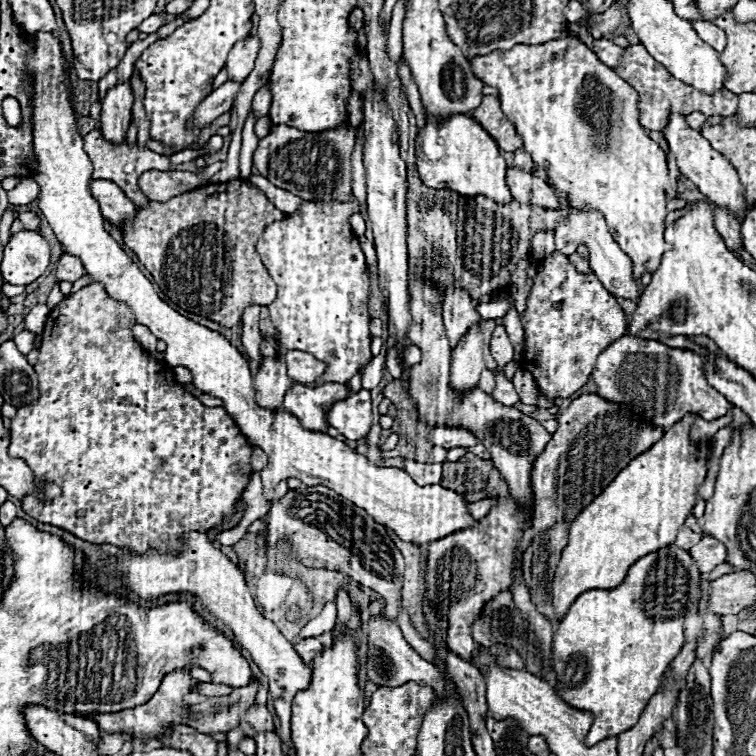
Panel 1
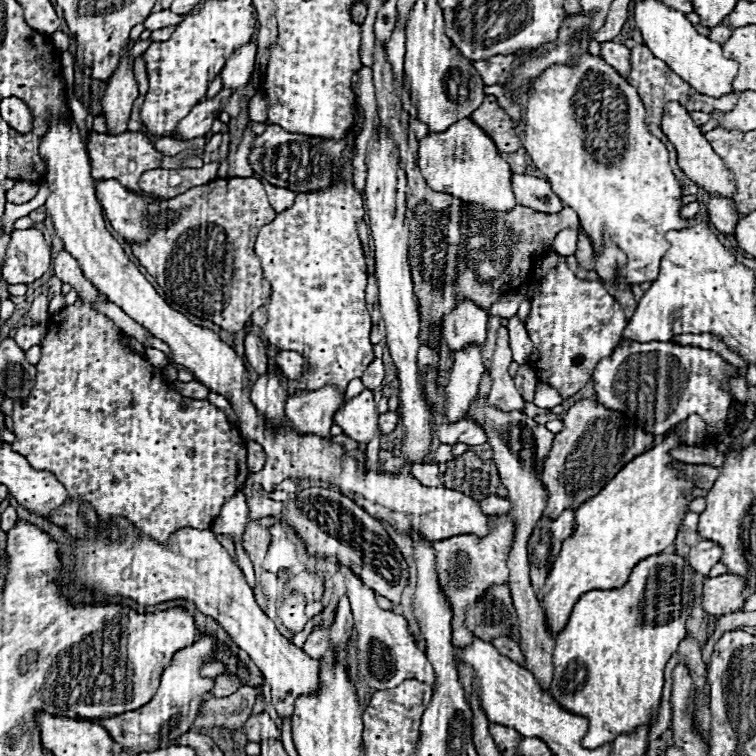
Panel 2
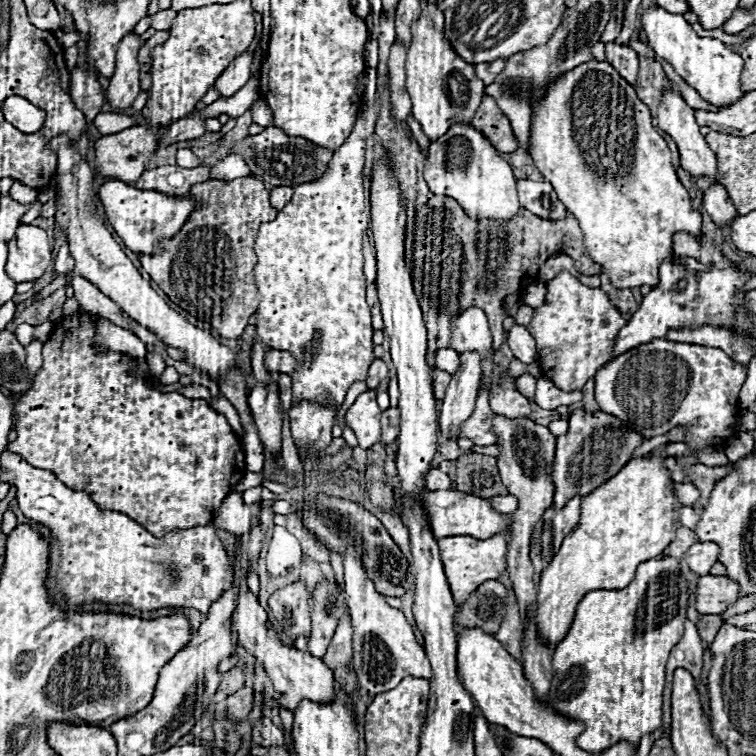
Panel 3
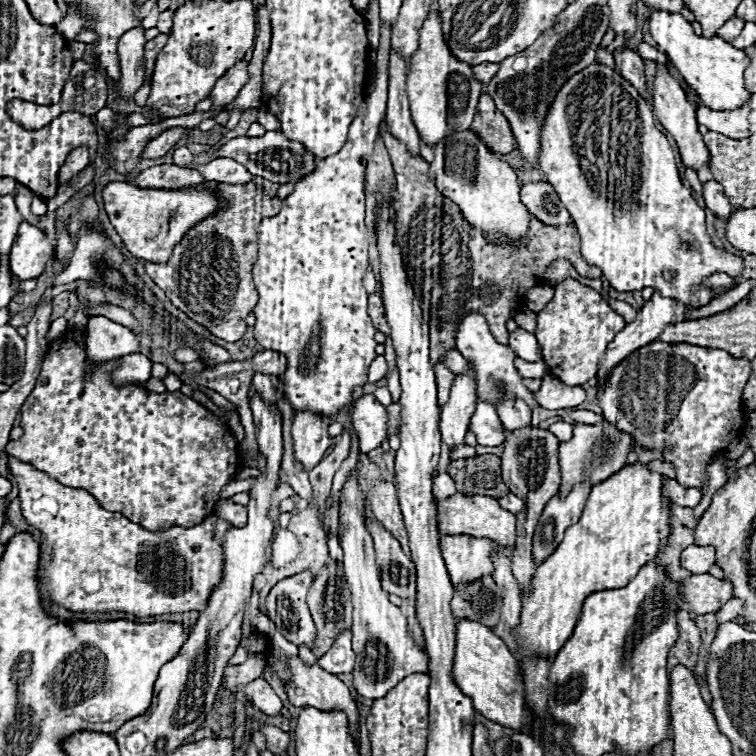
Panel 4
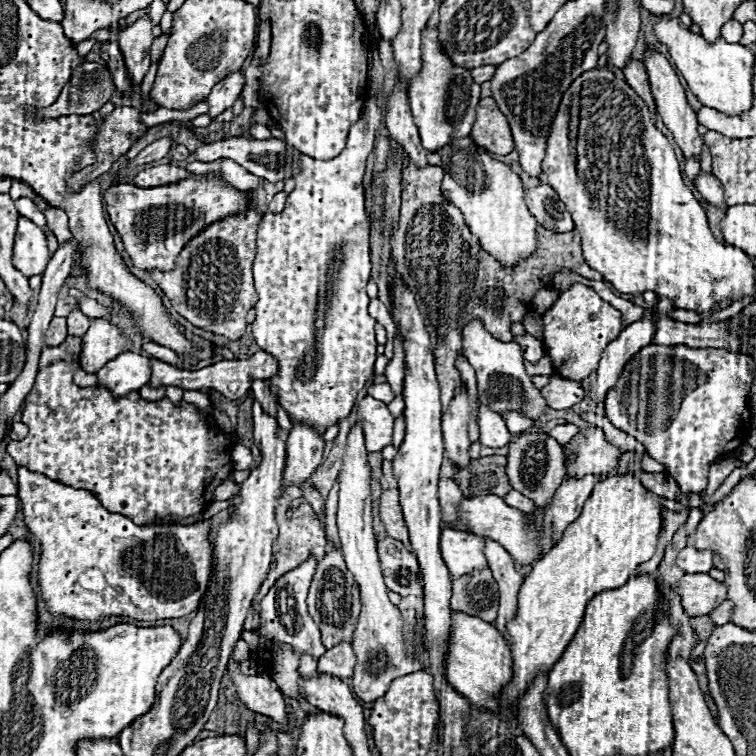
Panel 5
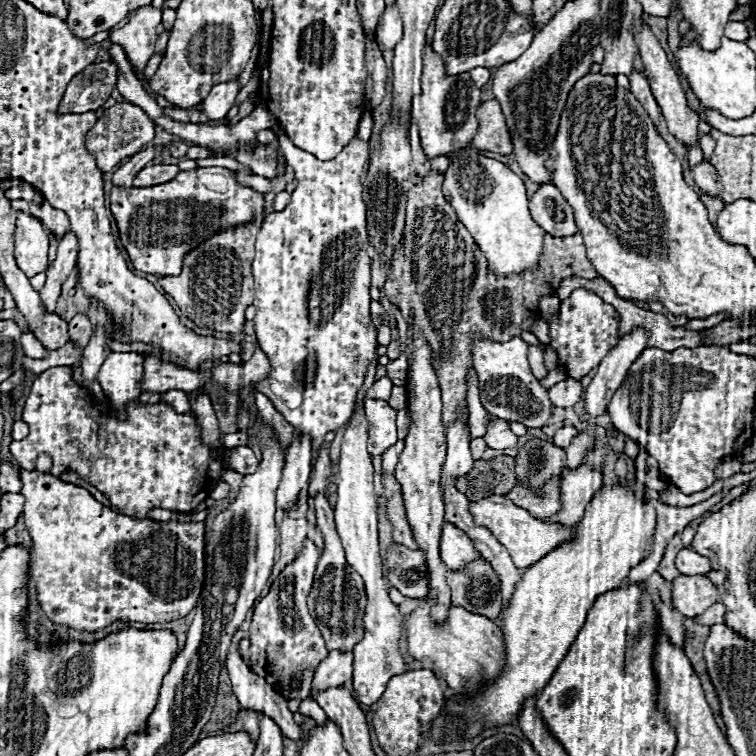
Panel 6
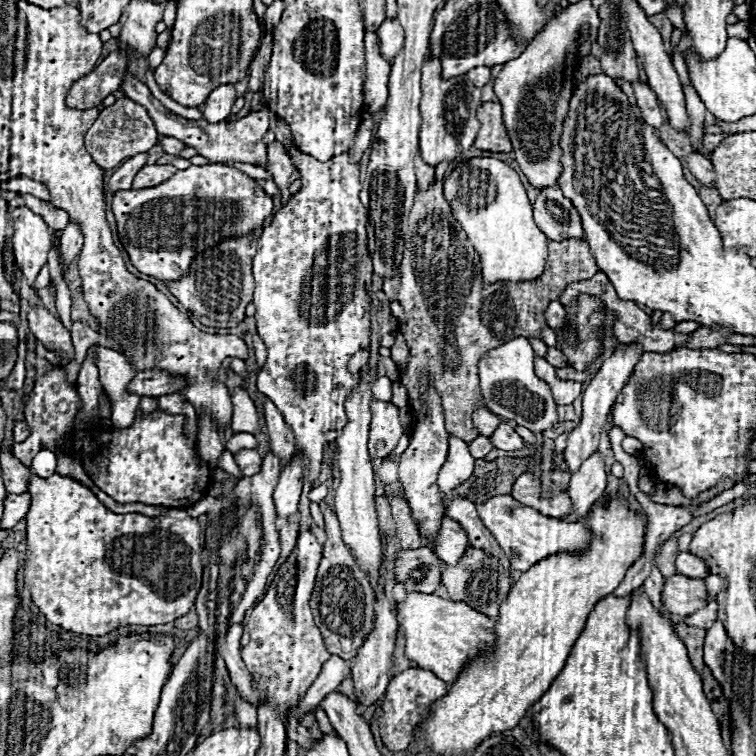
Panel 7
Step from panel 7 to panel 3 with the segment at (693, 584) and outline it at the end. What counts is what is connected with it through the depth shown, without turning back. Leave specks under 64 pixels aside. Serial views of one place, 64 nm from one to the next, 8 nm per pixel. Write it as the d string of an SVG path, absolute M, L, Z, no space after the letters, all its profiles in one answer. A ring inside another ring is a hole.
M700 576L696 584L696 610L700 614L722 614L740 596L740 586L728 576Z

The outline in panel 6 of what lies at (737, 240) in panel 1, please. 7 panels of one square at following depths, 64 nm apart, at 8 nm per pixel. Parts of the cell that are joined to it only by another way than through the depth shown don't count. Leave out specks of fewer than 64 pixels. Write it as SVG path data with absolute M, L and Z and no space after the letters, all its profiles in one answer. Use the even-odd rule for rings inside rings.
M700 162L700 164L692 170L692 176L694 176L696 186L702 190L702 194L706 194L706 196L720 196L722 184L720 184L718 174L716 174L716 170L712 168L712 164Z

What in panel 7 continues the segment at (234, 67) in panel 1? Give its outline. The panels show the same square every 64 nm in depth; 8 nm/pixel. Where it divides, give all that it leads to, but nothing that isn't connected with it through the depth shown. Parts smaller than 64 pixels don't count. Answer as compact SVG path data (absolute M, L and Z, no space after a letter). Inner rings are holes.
M220 84L216 86L210 96L206 98L204 102L204 118L210 122L210 124L216 124L216 122L222 122L230 116L230 108L236 100L236 90L234 90L234 84Z

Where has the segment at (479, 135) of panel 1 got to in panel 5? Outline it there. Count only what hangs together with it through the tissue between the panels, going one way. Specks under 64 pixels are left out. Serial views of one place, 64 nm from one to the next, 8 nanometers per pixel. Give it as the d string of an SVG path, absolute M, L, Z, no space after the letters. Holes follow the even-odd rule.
M472 136L454 138L438 150L446 172L442 180L442 194L462 210L472 234L476 234L486 252L492 252L504 266L518 264L524 256L536 250L536 220L524 204L524 188L516 172L500 160L494 160ZM462 154L462 158L454 158Z

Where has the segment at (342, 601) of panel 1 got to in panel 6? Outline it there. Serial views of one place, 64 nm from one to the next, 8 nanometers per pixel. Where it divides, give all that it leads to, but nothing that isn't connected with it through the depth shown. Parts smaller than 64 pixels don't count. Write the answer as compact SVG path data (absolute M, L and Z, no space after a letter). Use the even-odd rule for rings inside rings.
M340 650L328 652L328 656L316 668L312 686L316 690L320 690L320 688L328 688L332 684L348 682L352 678L352 662L354 660L352 660L350 652L340 652Z

